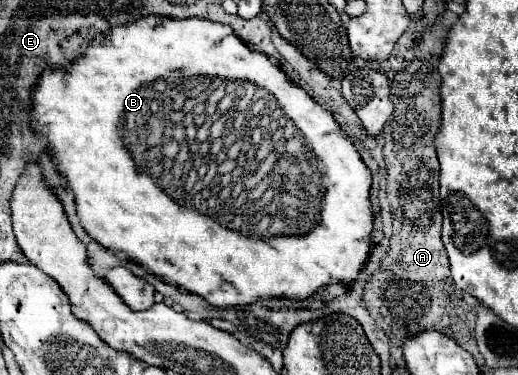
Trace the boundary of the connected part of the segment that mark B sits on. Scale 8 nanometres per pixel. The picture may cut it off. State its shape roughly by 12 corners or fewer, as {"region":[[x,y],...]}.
{"region":[[231,26],[33,86],[95,242],[215,308],[355,280],[351,138]]}

